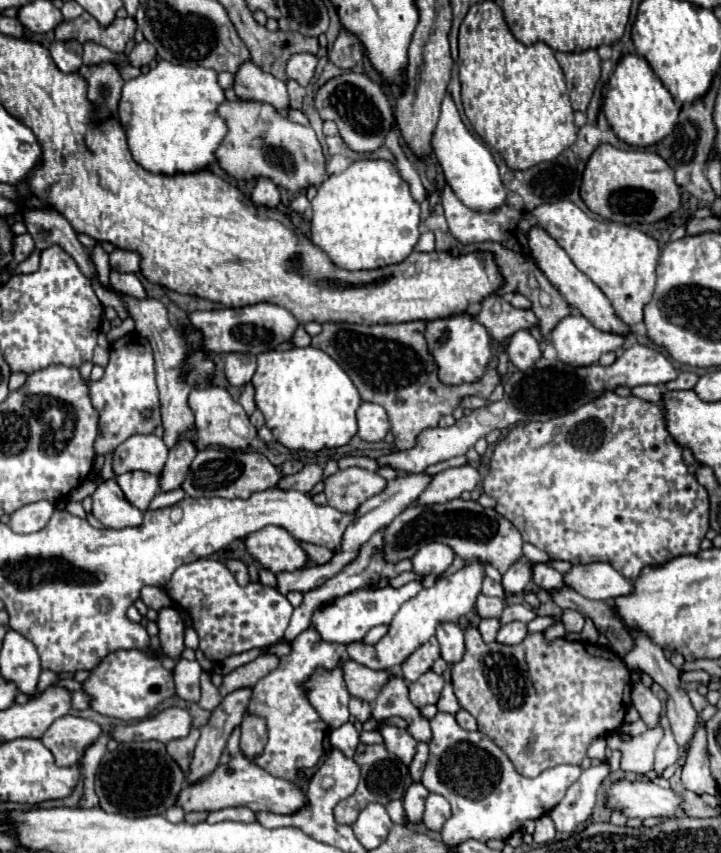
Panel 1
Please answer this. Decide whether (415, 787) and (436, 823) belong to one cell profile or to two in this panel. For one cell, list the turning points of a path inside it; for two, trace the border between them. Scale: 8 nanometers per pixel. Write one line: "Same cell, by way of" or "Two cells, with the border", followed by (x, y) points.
Two cells, with the border (421, 822), (424, 813), (426, 798), (431, 793)

